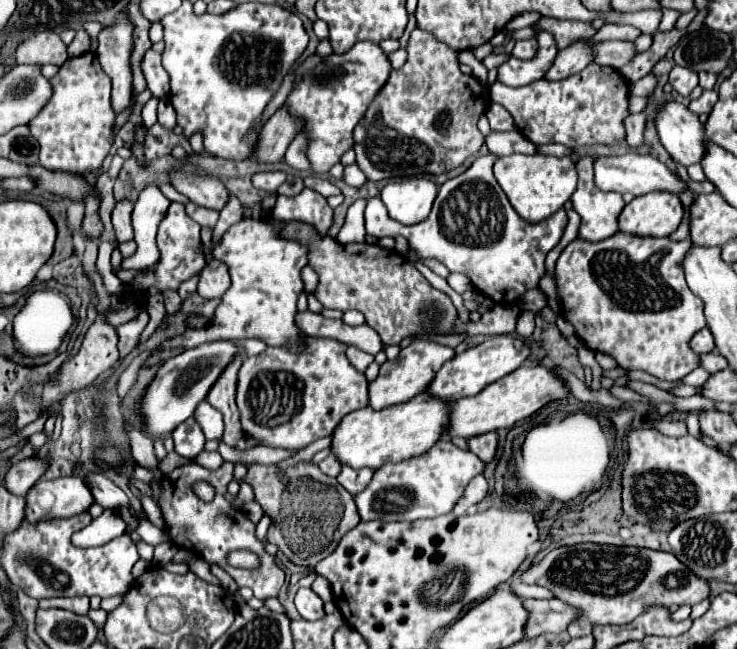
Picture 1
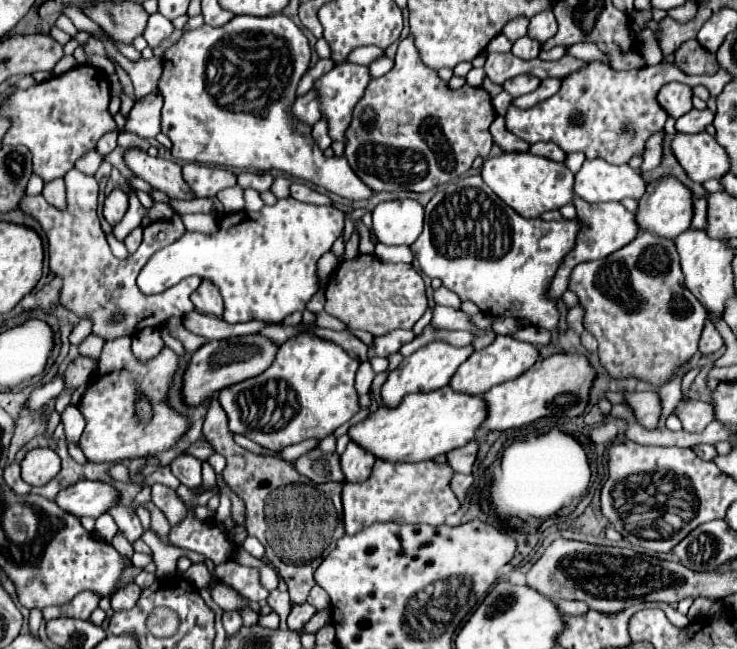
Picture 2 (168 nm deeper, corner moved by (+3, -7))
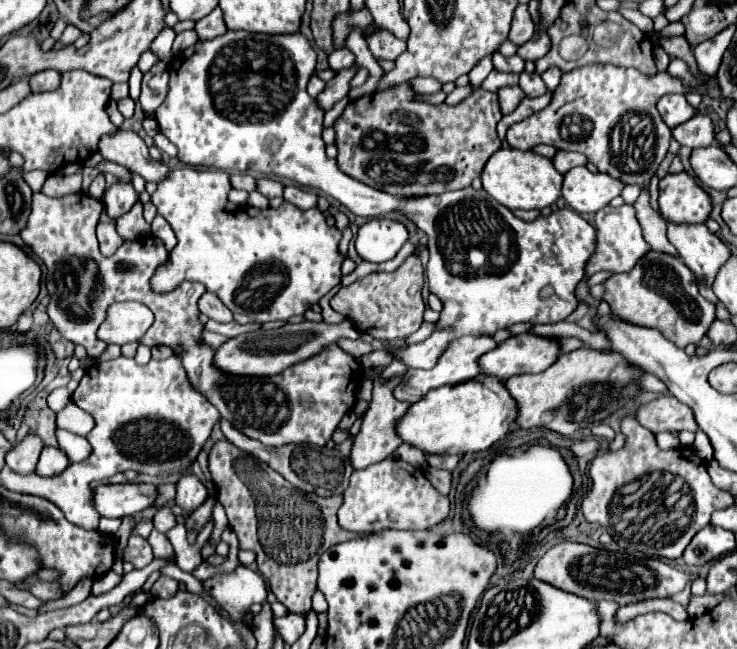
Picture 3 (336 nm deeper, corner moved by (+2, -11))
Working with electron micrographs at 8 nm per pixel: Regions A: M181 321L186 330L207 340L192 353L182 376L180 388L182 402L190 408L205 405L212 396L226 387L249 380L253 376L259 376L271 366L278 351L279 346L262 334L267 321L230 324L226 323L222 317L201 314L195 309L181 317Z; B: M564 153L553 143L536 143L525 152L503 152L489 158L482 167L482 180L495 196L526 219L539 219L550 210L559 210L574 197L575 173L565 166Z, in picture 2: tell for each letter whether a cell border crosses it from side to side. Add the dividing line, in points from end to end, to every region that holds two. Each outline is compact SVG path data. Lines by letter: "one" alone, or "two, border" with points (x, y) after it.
A: two, border (261, 333), (234, 337), (207, 341)
B: two, border (527, 151), (546, 158), (564, 163)

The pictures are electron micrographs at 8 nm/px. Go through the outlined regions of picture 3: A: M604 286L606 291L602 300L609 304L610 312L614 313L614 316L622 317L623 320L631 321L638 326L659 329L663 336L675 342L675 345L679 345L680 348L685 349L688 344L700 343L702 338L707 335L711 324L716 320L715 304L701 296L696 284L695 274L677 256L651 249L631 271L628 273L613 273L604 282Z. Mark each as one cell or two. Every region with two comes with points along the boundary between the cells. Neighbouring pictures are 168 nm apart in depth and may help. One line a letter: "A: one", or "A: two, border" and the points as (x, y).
A: one

